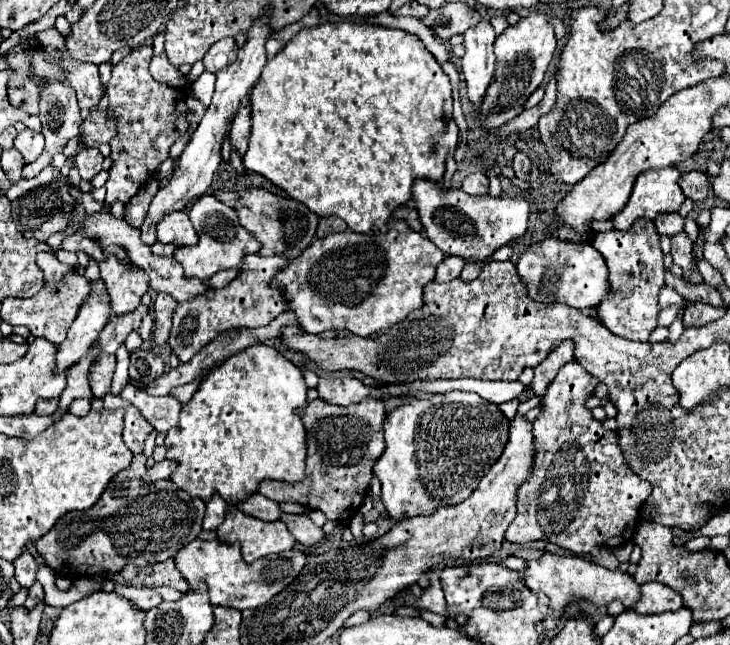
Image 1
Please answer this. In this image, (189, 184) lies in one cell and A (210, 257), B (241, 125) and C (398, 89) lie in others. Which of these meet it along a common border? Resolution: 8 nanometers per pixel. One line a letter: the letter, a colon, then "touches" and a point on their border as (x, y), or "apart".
A: touches (196, 199)
B: touches (235, 114)
C: touches (259, 77)

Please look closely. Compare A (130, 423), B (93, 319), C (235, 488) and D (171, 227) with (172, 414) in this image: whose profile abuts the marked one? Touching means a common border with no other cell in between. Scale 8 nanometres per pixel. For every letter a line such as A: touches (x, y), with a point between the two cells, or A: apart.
A: touches (141, 415)
B: apart
C: touches (178, 419)
D: apart

